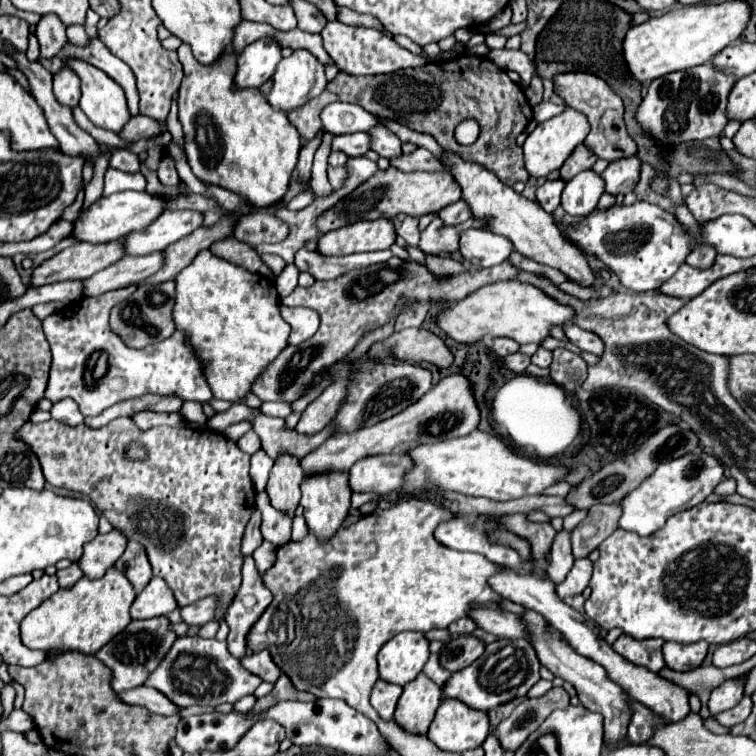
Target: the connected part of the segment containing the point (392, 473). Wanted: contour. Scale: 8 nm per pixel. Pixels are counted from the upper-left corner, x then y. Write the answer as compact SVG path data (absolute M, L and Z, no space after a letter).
M368 456L350 468L348 486L352 492L388 494L404 484L404 472L410 468L408 456Z

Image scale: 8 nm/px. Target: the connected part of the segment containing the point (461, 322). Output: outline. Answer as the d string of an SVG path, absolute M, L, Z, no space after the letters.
M506 280L500 284L486 284L484 288L478 288L464 300L446 304L446 308L436 316L438 328L452 340L460 344L478 344L484 336L490 338L512 338L520 344L536 342L540 344L546 336L550 326L564 324L572 318L574 310L568 306L558 304L550 296L546 296L542 290L530 284L522 284L518 280Z

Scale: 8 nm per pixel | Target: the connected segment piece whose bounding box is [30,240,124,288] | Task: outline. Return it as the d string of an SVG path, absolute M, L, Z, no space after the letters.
M112 240L106 244L84 244L78 242L54 258L44 260L32 270L30 286L40 288L44 284L64 282L64 280L84 280L92 274L104 270L106 266L118 262L124 256L122 240Z

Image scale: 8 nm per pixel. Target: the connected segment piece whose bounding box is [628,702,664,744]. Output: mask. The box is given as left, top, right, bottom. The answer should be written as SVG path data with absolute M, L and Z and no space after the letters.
M632 702L632 720L630 720L630 728L628 728L628 740L632 744L644 744L652 732L654 726L664 724L654 712L650 712L648 708L644 708L644 704L640 702Z

